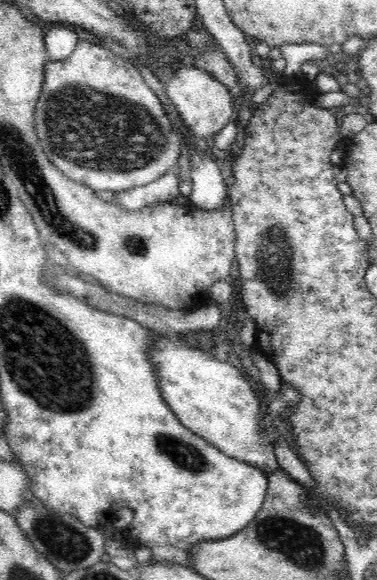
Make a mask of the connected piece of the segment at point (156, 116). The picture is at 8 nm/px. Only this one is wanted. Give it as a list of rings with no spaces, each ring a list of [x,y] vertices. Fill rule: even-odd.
[[[80,40],[68,58],[46,62],[44,86],[36,102],[34,118],[38,140],[52,164],[68,178],[86,184],[96,192],[112,190],[118,193],[144,187],[158,181],[167,170],[176,168],[180,158],[180,136],[140,71],[117,53],[86,40]],[[88,116],[96,116],[98,124],[94,126],[88,122]]]

